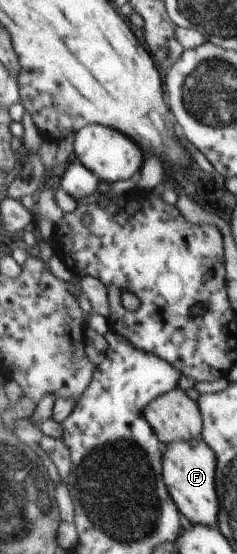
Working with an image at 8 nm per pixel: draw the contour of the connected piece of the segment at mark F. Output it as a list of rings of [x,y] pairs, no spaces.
[[[205,439],[175,441],[165,448],[164,476],[179,509],[194,525],[220,525],[221,497],[217,487],[218,454]]]

